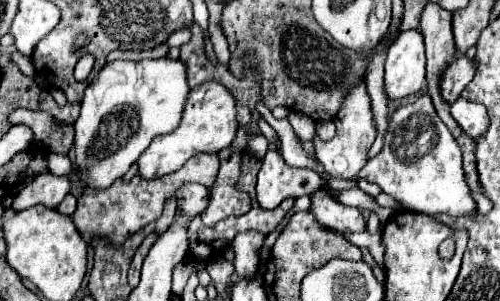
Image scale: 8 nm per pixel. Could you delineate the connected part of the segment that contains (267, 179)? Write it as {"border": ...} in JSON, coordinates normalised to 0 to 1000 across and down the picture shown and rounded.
{"border":[[[540,495],[516,575],[512,661],[524,694],[548,694],[576,654],[600,654],[652,628],[640,581],[620,561],[592,561],[568,542],[564,515]]]}

